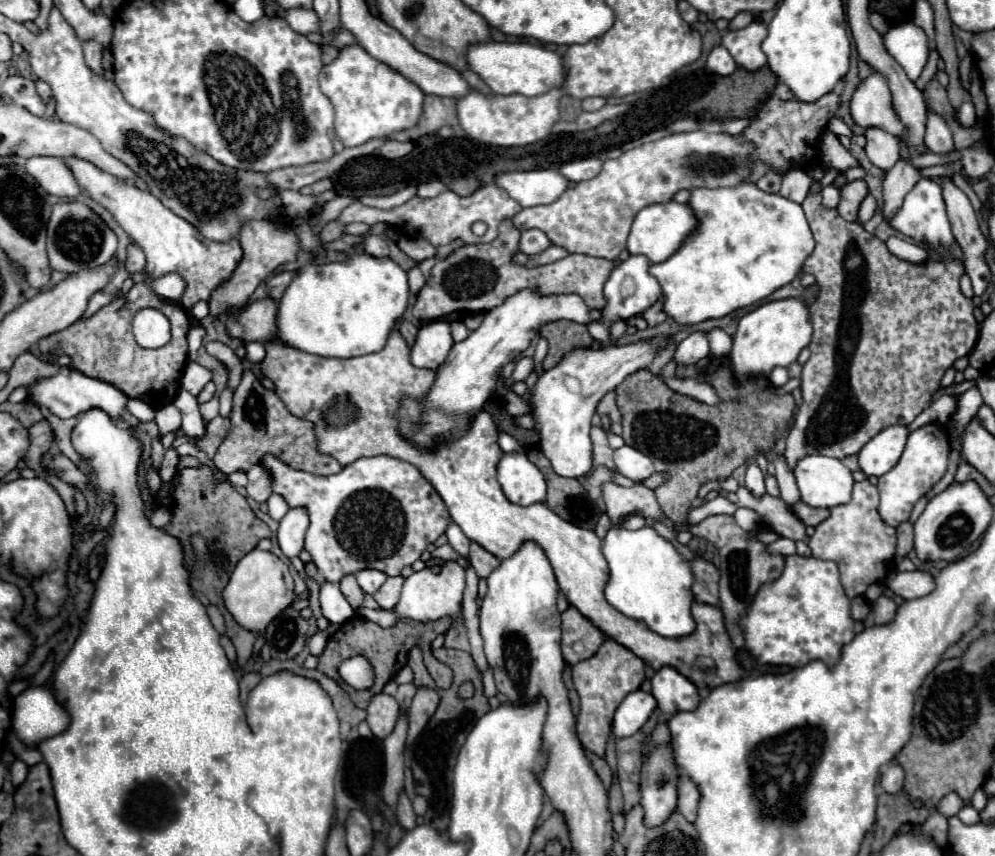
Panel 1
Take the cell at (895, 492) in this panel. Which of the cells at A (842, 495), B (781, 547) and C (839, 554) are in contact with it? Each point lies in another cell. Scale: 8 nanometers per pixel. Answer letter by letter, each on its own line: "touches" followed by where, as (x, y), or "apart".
A: apart
B: apart
C: touches (878, 510)

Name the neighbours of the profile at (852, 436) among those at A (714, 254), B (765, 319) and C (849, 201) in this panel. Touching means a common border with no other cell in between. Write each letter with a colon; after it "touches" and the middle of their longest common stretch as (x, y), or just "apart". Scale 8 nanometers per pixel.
A: touches (811, 234)
B: touches (811, 324)
C: touches (843, 217)

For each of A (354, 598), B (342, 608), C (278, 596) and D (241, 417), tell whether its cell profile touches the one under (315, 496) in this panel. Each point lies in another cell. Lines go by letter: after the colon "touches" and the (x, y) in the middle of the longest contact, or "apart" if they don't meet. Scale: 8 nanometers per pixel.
A: touches (346, 575)
B: touches (330, 581)
C: apart
D: touches (293, 467)

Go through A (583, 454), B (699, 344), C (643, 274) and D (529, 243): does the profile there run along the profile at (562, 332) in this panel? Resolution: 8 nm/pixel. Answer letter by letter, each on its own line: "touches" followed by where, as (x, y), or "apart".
A: touches (565, 355)
B: apart
C: touches (589, 333)
D: apart

